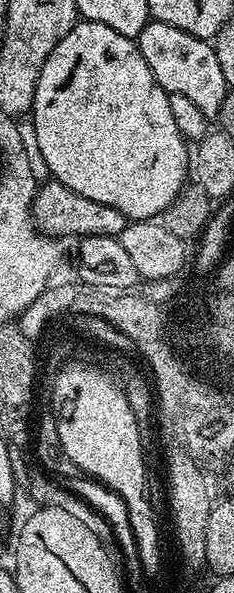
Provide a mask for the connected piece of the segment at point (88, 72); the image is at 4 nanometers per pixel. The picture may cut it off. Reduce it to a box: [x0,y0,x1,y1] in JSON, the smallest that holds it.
[30,20,190,220]

